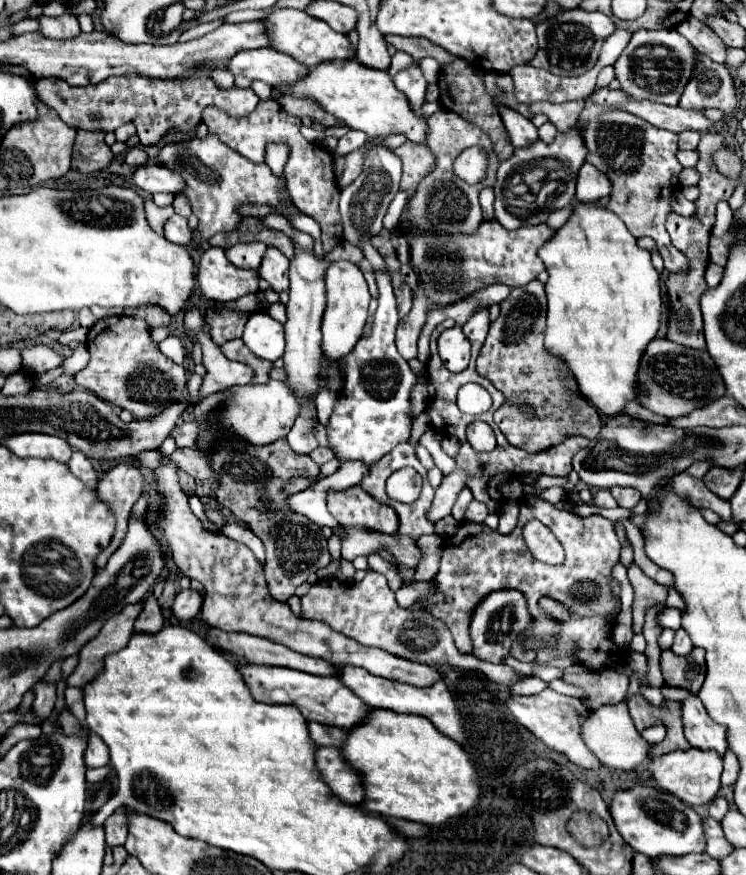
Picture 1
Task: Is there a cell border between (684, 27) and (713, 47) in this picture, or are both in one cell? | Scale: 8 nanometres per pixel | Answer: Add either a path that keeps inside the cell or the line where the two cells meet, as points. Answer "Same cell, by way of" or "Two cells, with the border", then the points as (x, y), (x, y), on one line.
Same cell, by way of (702, 41)

